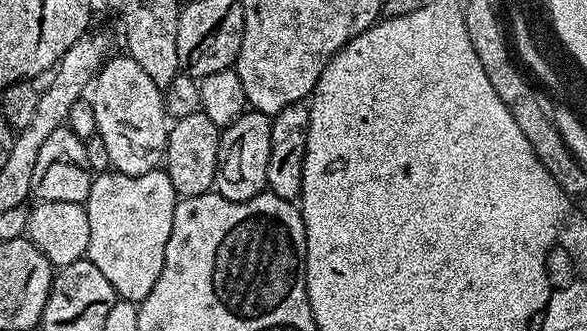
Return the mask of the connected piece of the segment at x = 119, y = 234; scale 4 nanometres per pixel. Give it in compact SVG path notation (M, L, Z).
M165 169L149 170L140 176L128 176L117 172L99 173L90 183L85 200L88 212L88 248L86 257L112 284L115 295L129 302L142 302L152 292L160 272L164 268L164 252L168 248L168 236L172 236L172 212L179 196L172 188L172 180Z

